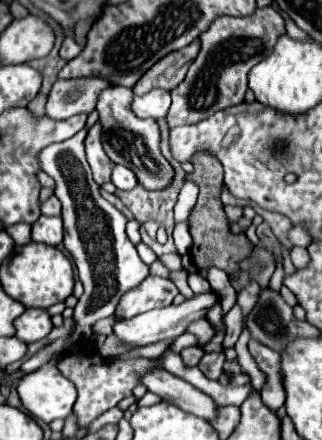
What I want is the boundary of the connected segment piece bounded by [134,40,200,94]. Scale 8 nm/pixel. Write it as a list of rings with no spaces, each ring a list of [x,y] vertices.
[[[194,40],[194,44],[188,44],[186,48],[158,60],[158,64],[154,64],[154,68],[150,68],[150,72],[146,72],[142,80],[138,80],[138,84],[134,86],[134,94],[146,94],[152,88],[164,88],[164,90],[176,88],[184,80],[186,70],[194,62],[198,50],[200,44],[198,40]]]

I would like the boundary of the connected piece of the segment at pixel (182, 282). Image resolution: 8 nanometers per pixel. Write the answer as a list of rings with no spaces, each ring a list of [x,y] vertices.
[[[172,270],[170,272],[170,280],[178,286],[178,290],[180,290],[180,294],[184,294],[186,298],[190,298],[194,292],[190,290],[190,286],[188,286],[188,272],[186,270]]]

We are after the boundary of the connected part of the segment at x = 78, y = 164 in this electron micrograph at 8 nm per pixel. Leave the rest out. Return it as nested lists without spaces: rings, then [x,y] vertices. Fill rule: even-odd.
[[[82,128],[76,136],[46,146],[38,154],[40,170],[56,182],[56,198],[62,205],[62,220],[64,227],[63,246],[70,252],[78,278],[84,284],[84,294],[80,296],[74,308],[74,330],[68,338],[66,352],[76,354],[76,346],[86,344],[92,336],[92,326],[100,318],[108,318],[114,314],[118,300],[132,288],[136,288],[146,276],[148,266],[140,260],[134,244],[126,236],[128,218],[106,202],[100,194],[100,186],[94,182],[90,166],[84,156],[84,138],[88,128]]]

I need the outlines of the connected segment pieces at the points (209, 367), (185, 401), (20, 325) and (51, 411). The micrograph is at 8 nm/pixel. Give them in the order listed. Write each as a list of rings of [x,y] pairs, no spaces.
[[[210,352],[210,354],[204,354],[198,368],[212,380],[218,380],[222,376],[222,366],[224,366],[224,352]]]
[[[162,366],[140,374],[140,384],[144,384],[150,392],[158,394],[162,400],[168,400],[178,408],[192,412],[208,422],[214,422],[218,418],[218,404],[208,394],[200,392],[186,380],[170,374]]]
[[[30,308],[14,320],[14,328],[16,328],[16,338],[20,338],[26,344],[32,344],[50,334],[52,320],[46,310]]]
[[[44,364],[32,374],[26,374],[18,384],[18,396],[22,406],[38,420],[52,422],[66,418],[76,402],[74,384],[62,376],[62,372],[50,364]]]

